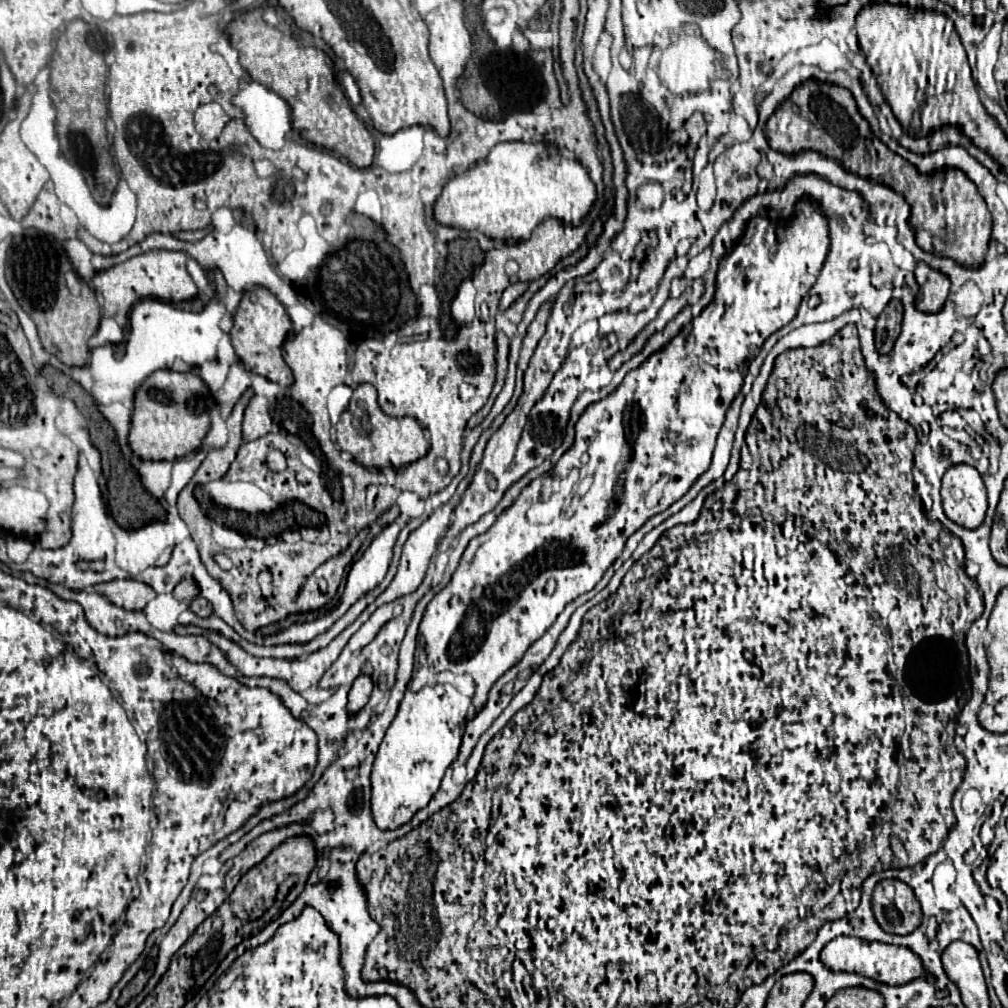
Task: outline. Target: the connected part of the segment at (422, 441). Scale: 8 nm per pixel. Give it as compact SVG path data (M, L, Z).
M359 384L353 390L353 398L347 410L341 414L337 426L337 444L343 452L351 454L353 460L369 470L393 468L401 470L423 458L431 450L431 442L425 436L425 428L415 418L391 418L387 416L379 402L377 390L371 384Z

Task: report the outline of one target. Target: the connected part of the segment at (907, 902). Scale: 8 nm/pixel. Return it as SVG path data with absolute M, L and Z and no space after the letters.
M893 880L893 886L895 886L893 898L885 896L883 884L875 886L873 914L877 918L877 924L887 934L905 936L911 934L921 924L921 906L907 884Z

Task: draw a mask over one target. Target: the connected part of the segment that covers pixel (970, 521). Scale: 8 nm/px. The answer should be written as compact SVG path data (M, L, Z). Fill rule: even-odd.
M967 464L953 466L943 476L943 510L955 524L975 530L987 512L987 492L979 472Z

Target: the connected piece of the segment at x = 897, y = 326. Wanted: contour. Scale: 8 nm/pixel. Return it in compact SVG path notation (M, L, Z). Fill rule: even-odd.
M891 300L887 308L879 314L875 326L875 350L879 354L889 354L893 350L893 344L901 332L901 318L903 306L899 300Z

